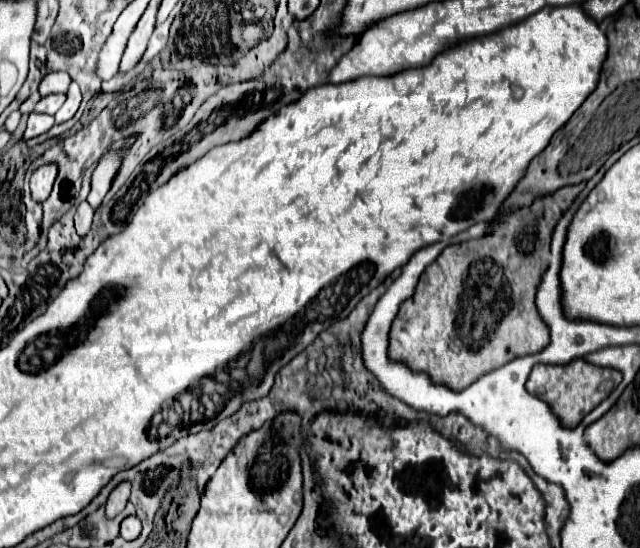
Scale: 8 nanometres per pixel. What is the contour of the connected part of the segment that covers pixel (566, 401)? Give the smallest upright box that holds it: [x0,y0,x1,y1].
[525,360,623,428]

